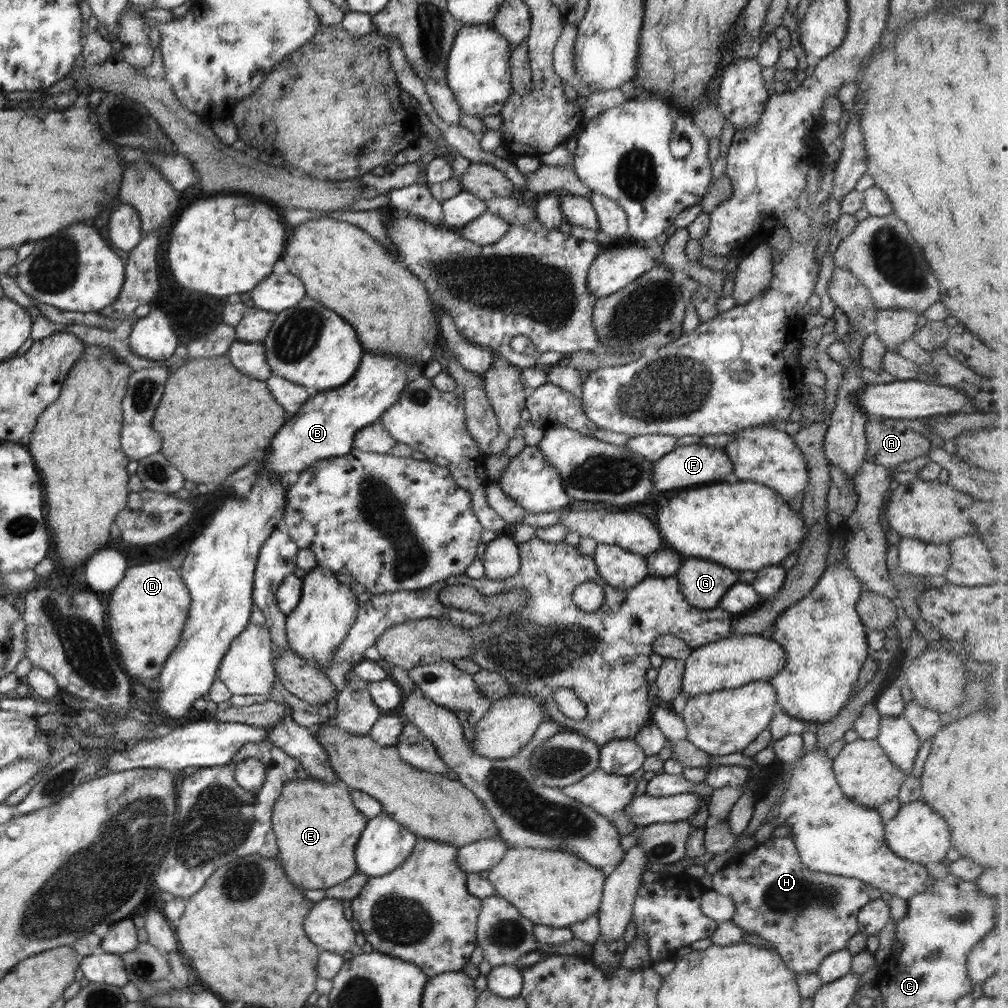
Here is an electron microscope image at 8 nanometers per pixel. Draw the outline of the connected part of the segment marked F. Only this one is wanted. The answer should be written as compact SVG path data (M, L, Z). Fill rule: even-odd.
M702 443L677 446L672 452L654 462L654 496L672 496L692 489L714 483L725 483L733 479L734 468L724 449L709 447Z

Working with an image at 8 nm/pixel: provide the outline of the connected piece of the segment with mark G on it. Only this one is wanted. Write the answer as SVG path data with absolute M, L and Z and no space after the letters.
M688 558L686 562L682 562L682 566L677 569L674 576L678 579L680 590L686 602L693 608L707 610L719 607L721 599L725 596L729 587L739 581L738 575L739 572L724 568L724 566L715 562Z

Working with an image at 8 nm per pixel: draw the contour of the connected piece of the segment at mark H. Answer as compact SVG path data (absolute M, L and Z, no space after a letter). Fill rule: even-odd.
M790 837L770 838L758 844L749 853L734 854L718 872L710 875L712 889L729 896L735 904L732 922L746 933L757 934L767 940L794 972L816 973L820 964L834 952L846 949L848 940L859 932L857 921L860 909L871 900L880 899L882 891L871 884L844 875L813 871L799 858L794 839Z

